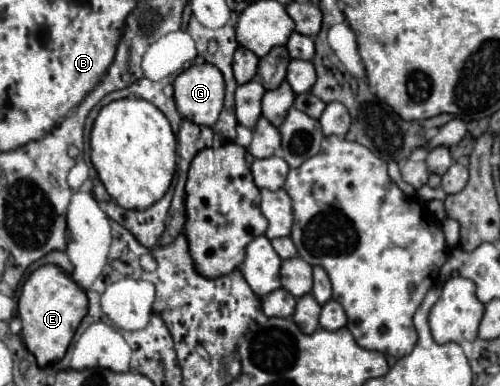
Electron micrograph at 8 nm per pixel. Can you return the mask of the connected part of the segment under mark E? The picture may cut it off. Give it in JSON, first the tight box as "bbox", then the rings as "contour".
{"bbox":[17,265,87,367],"contour":[[[43,265],[31,273],[25,281],[17,305],[19,319],[23,321],[23,343],[35,355],[39,367],[47,367],[53,361],[63,359],[67,347],[87,313],[87,295],[85,291],[57,265]]]}

